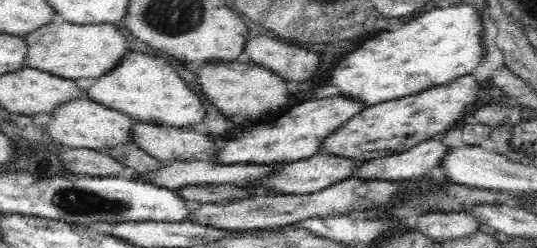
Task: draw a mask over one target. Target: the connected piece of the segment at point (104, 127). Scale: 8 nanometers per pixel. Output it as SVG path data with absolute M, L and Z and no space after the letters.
M87 97L63 101L56 107L51 112L53 116L51 116L51 122L47 126L47 132L49 132L49 139L53 140L59 147L101 151L111 150L119 144L130 143L128 134L131 125L135 122L123 112L105 107Z

